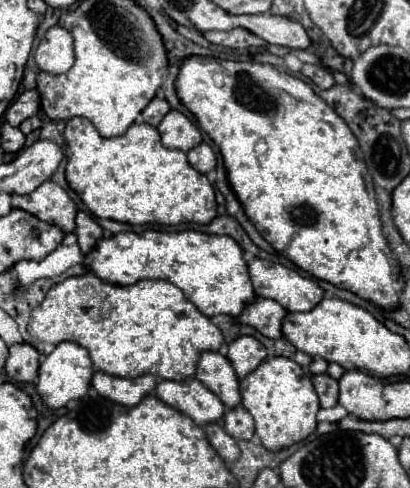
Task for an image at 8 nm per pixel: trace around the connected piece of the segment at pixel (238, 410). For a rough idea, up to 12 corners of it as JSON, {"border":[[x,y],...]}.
{"border":[[243,406],[225,412],[223,428],[235,440],[251,440],[253,418]]}

